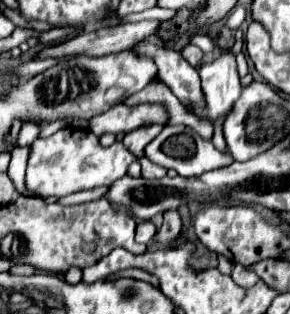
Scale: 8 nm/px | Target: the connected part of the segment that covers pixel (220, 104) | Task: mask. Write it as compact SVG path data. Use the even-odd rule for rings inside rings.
M226 50L212 64L202 66L200 80L208 102L208 114L212 114L212 122L218 116L226 116L232 108L232 102L236 102L242 92L232 52Z

